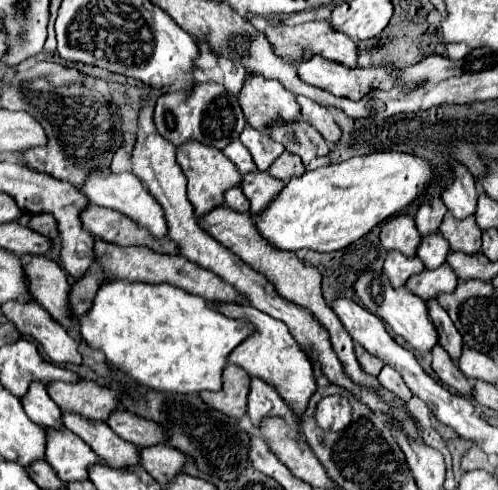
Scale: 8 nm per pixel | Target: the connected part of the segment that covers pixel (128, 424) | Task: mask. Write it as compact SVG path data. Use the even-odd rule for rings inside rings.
M114 410L110 414L110 418L106 420L106 424L120 438L136 444L138 448L146 448L146 446L166 442L166 438L162 436L162 428L158 428L154 422L142 420L142 418L134 416L132 412L126 412L126 410Z

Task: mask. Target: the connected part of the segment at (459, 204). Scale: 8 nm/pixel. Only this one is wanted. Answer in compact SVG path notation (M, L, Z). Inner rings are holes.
M450 158L450 164L452 164L454 180L452 180L450 186L446 186L442 190L442 200L448 208L448 212L454 218L462 220L462 218L470 216L476 210L476 200L478 200L476 180L464 164L456 162L454 158Z

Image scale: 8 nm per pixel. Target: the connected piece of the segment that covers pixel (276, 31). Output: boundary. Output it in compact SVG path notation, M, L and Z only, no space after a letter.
M270 22L264 30L268 42L272 44L272 50L280 58L288 58L290 62L304 62L312 56L322 56L326 60L334 60L340 64L346 64L348 68L356 66L356 44L350 40L350 36L338 32L328 22L304 22L296 26L288 26L282 22Z

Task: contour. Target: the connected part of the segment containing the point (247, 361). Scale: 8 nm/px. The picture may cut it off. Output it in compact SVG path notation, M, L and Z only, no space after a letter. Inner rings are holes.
M220 304L220 310L226 316L234 316L234 318L246 318L256 326L256 332L246 338L238 348L234 348L234 352L230 354L230 362L242 366L250 376L256 376L260 380L264 380L266 384L270 384L272 388L278 390L278 394L288 402L290 410L294 416L302 416L308 408L310 396L316 392L316 378L314 378L314 370L310 360L306 358L306 354L298 348L296 340L292 338L290 330L286 328L286 324L282 324L280 320L274 320L272 316L266 316L264 312L258 312L252 306L242 306L242 304Z

